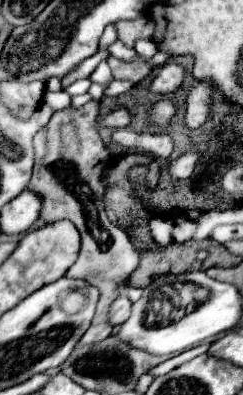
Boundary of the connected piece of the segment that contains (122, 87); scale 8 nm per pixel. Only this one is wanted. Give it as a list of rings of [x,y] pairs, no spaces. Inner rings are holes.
[[[113,80],[111,85],[109,85],[105,91],[103,97],[116,97],[119,96],[120,94],[126,93],[129,91],[134,86],[133,83],[129,81],[118,81],[118,80]]]

